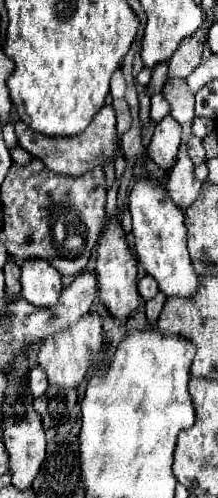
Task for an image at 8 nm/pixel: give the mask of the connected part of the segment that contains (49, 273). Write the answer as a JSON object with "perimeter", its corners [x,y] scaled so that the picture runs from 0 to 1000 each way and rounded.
{"perimeter":[[[119,520],[101,528],[101,596],[165,616],[229,616],[266,604],[284,564],[275,548],[202,520]]]}

